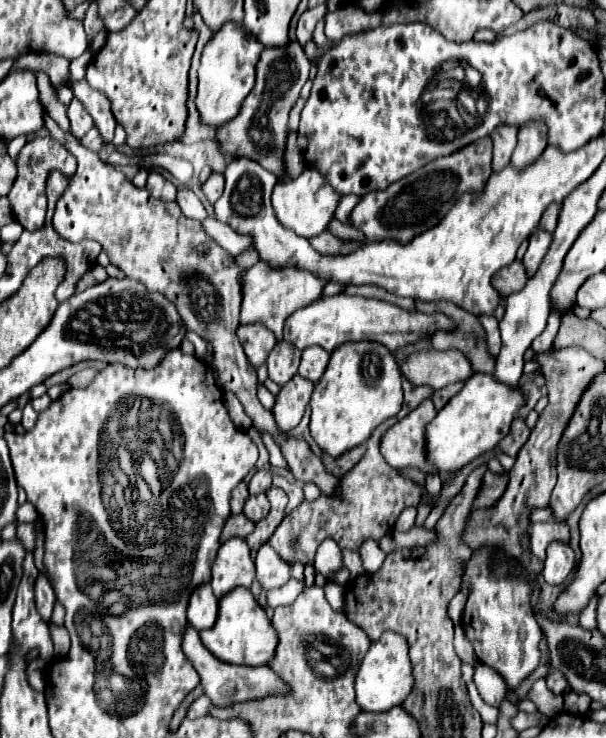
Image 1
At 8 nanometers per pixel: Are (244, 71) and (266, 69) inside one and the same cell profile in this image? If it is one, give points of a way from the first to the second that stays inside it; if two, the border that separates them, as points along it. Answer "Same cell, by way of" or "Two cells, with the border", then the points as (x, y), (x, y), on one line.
Two cells, with the border (216, 128), (238, 115), (240, 105), (242, 105), (248, 93), (254, 88), (256, 65), (265, 48)

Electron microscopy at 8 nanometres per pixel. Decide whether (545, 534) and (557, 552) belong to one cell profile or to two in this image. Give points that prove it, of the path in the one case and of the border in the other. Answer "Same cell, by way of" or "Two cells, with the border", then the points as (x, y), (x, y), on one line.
Two cells, with the border (544, 562), (547, 557), (547, 548), (553, 542), (562, 542), (565, 544), (569, 544)

